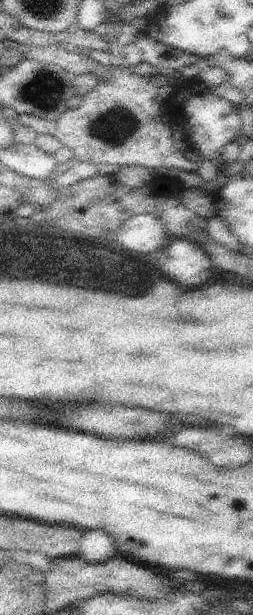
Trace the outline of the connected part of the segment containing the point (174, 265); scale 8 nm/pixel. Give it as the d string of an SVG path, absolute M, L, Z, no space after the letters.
M173 238L165 248L165 274L169 280L185 288L197 288L207 282L207 278L211 276L211 262L195 242Z

